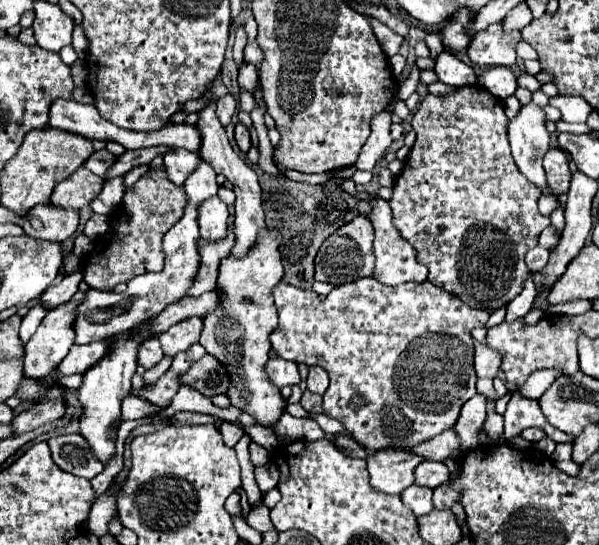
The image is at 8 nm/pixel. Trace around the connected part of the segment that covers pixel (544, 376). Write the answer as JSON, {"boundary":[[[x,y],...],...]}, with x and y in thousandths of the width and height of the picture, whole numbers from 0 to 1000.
{"boundary":[[[918,675],[918,679],[895,679],[891,686],[885,686],[885,694],[878,697],[878,708],[871,712],[871,727],[881,734],[902,734],[902,727],[922,708],[922,701],[928,694],[935,694],[942,686],[938,675]]]}

